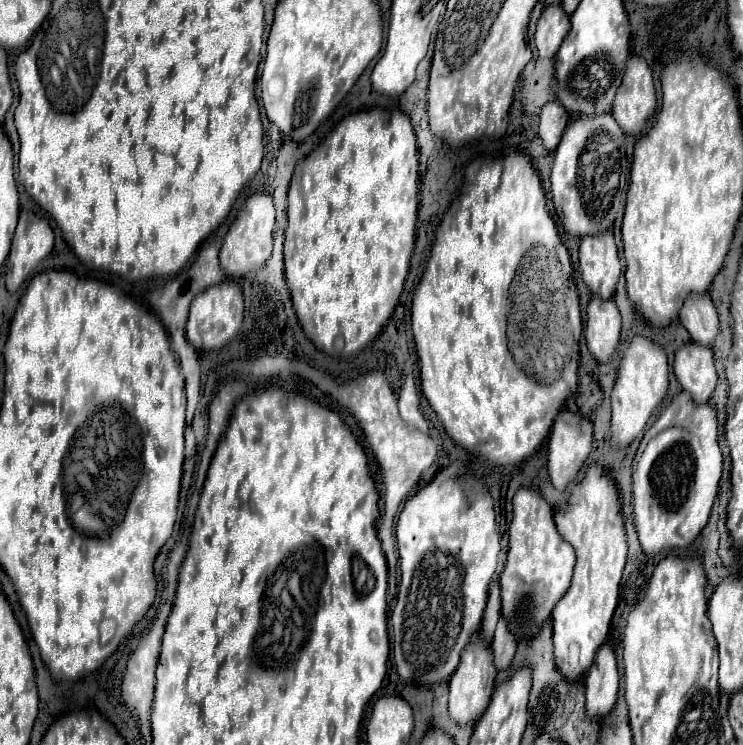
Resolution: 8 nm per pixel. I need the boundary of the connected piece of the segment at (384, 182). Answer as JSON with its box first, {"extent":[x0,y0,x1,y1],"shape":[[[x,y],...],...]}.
{"extent":[284,110,418,358],"shape":[[[364,110],[358,114],[349,114],[341,120],[335,128],[324,138],[314,152],[302,160],[292,176],[290,190],[288,190],[288,228],[284,240],[284,276],[292,294],[296,316],[302,324],[304,334],[326,354],[348,358],[360,350],[364,350],[384,328],[388,318],[392,316],[398,298],[404,288],[404,280],[410,268],[410,256],[414,250],[416,240],[416,214],[418,214],[418,150],[416,150],[416,136],[412,132],[410,118],[398,110]]]}

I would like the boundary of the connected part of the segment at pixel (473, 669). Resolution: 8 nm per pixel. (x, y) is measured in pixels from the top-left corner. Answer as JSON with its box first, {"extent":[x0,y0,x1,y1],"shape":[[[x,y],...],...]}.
{"extent":[448,636,496,726],"shape":[[[474,636],[472,642],[468,644],[468,648],[462,652],[462,662],[458,666],[458,670],[454,672],[454,676],[450,678],[450,702],[448,702],[448,712],[450,718],[458,724],[458,726],[474,726],[476,720],[482,718],[482,714],[486,712],[488,704],[490,704],[490,696],[494,692],[494,680],[496,680],[496,666],[492,662],[492,652],[490,648],[486,648],[484,640],[480,636]]]}

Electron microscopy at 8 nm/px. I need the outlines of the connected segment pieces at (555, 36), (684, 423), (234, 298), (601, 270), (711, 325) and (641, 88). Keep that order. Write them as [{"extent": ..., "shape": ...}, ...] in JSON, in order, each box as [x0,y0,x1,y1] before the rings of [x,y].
[{"extent":[534,4,570,58],"shape":[[[560,4],[548,6],[538,20],[538,28],[534,36],[540,58],[552,58],[558,52],[560,42],[564,40],[568,30],[570,30],[570,18],[562,10],[562,6]]]},{"extent":[634,392,720,556],"shape":[[[682,392],[646,432],[634,458],[634,526],[646,554],[656,556],[666,548],[686,548],[696,540],[716,500],[720,474],[716,412],[710,404],[696,404],[688,392]]]},{"extent":[186,280,244,352],"shape":[[[224,280],[222,284],[210,286],[206,292],[194,298],[186,324],[188,340],[192,342],[192,346],[196,346],[196,350],[206,350],[206,352],[220,350],[238,334],[242,326],[242,318],[244,318],[242,290],[236,280]]]},{"extent":[580,232,622,300],"shape":[[[612,232],[584,236],[580,240],[580,270],[584,284],[594,296],[604,300],[612,298],[622,272]]]},{"extent":[680,294,720,346],"shape":[[[708,294],[688,298],[680,310],[680,322],[690,332],[692,340],[702,346],[712,346],[720,332],[718,312]]]},{"extent":[612,56,658,136],"shape":[[[630,56],[624,72],[624,82],[616,92],[612,116],[620,124],[620,128],[638,136],[648,120],[656,114],[658,98],[654,90],[652,70],[640,56]]]}]

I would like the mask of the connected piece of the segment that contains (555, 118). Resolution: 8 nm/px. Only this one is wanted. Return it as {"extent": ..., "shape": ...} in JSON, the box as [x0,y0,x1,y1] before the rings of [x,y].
{"extent":[540,102,570,152],"shape":[[[548,102],[540,112],[540,138],[546,152],[554,152],[570,116],[560,102]]]}

